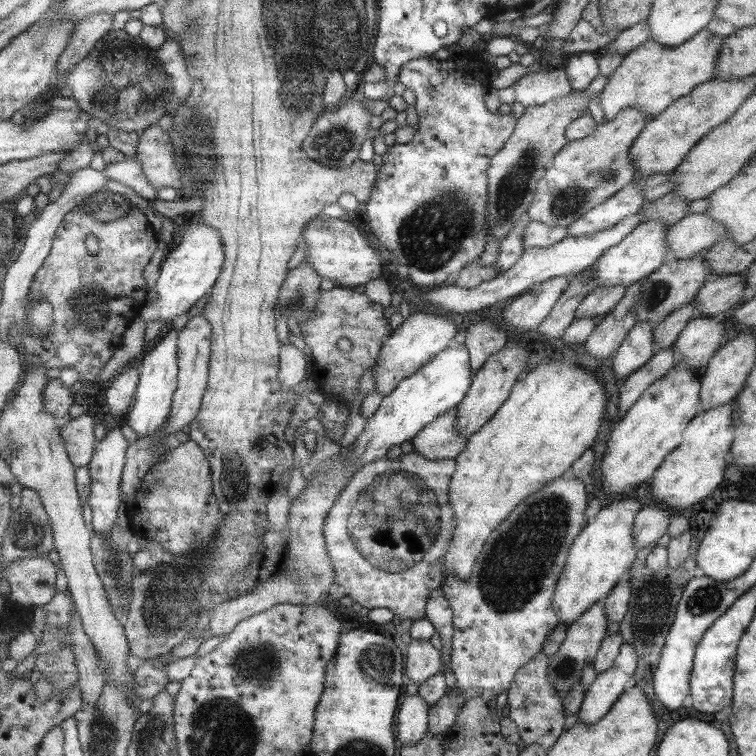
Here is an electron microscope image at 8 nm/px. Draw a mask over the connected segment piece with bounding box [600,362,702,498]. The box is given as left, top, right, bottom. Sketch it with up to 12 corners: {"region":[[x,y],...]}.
{"region":[[678,362],[617,422],[602,490],[652,479],[701,411],[700,372]]}

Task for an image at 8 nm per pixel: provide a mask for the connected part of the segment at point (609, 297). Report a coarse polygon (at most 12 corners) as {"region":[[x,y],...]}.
{"region":[[625,286],[593,289],[580,301],[575,320],[600,319],[613,310]]}

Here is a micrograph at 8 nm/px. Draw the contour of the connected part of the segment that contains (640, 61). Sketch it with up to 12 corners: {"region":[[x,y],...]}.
{"region":[[707,29],[680,47],[644,42],[600,93],[604,122],[648,119],[714,79],[724,42]]}

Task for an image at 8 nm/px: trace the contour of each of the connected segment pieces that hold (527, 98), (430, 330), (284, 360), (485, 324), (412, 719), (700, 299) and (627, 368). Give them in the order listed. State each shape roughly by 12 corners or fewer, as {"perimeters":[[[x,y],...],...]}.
{"perimeters":[[[564,70],[528,72],[515,84],[524,108],[573,92]],[[413,313],[382,345],[375,391],[388,396],[454,342],[444,316]],[[290,342],[280,348],[280,392],[298,387],[307,358]],[[487,319],[469,326],[465,346],[473,374],[507,342]],[[418,694],[403,698],[398,740],[416,744],[428,732],[428,704]],[[745,272],[711,278],[693,300],[698,316],[741,302]],[[636,323],[612,357],[616,380],[653,354],[654,326]]]}

